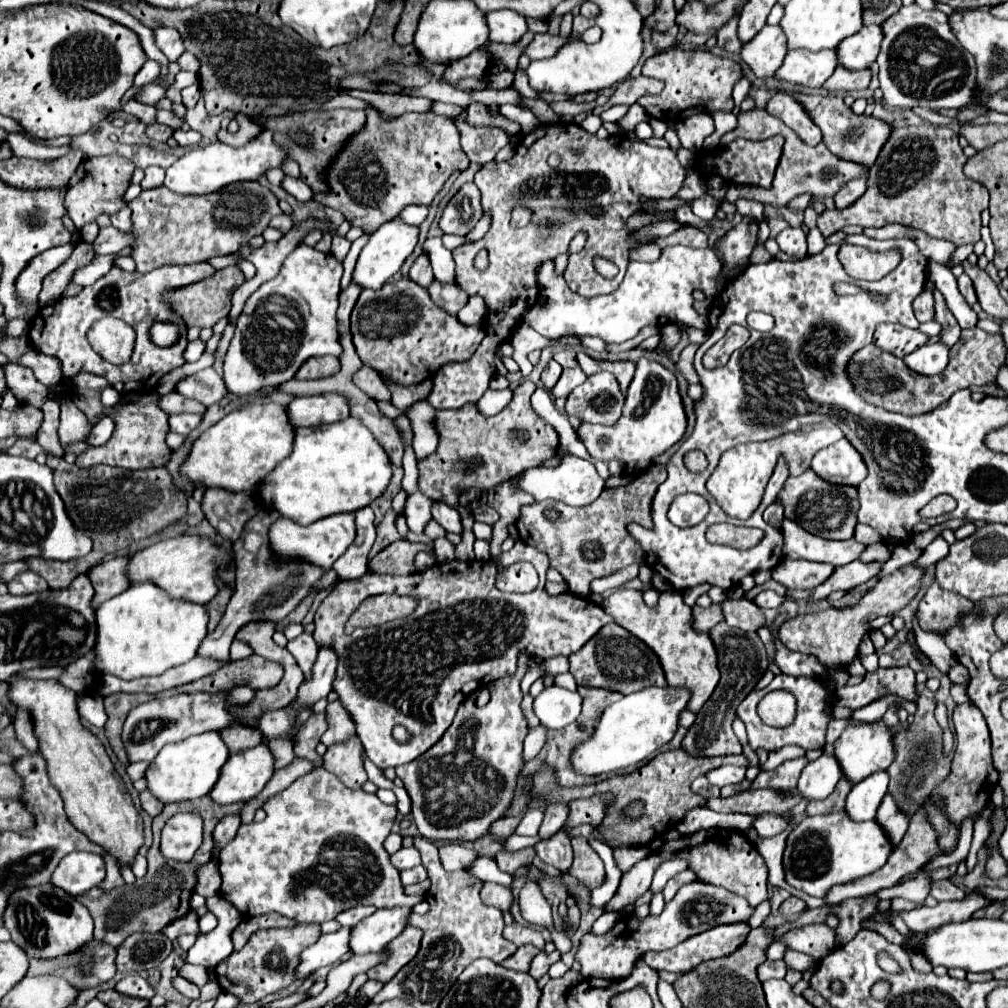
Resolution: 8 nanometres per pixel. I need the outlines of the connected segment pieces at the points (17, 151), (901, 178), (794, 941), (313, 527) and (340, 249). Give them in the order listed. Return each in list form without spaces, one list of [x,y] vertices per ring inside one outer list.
[[[9,133],[8,143],[13,152],[13,156],[33,158],[38,160],[55,159],[63,156],[69,150],[68,146],[45,147],[35,144],[20,134]]]
[[[933,124],[893,128],[875,164],[869,168],[865,194],[843,210],[825,210],[817,218],[823,236],[831,236],[847,224],[881,228],[891,222],[919,228],[929,236],[961,244],[975,244],[981,230],[981,212],[987,208],[987,190],[963,174],[967,156],[959,146],[957,132]]]
[[[827,924],[805,926],[801,930],[795,930],[793,934],[787,934],[781,940],[793,950],[805,952],[815,960],[821,960],[825,954],[829,954],[829,950],[835,948],[835,930],[831,930]]]
[[[333,514],[329,518],[321,518],[309,526],[297,524],[289,518],[279,518],[271,530],[269,530],[269,540],[271,546],[275,548],[275,554],[279,558],[295,556],[295,558],[305,558],[307,562],[313,562],[315,566],[325,566],[329,570],[339,556],[345,554],[345,550],[353,544],[355,540],[355,514]]]
[[[331,230],[331,234],[333,234],[333,246],[331,246],[331,254],[339,260],[339,262],[343,262],[345,260],[345,256],[347,256],[347,252],[349,252],[349,248],[351,248],[351,244],[345,240],[345,238],[339,238],[333,230]]]

